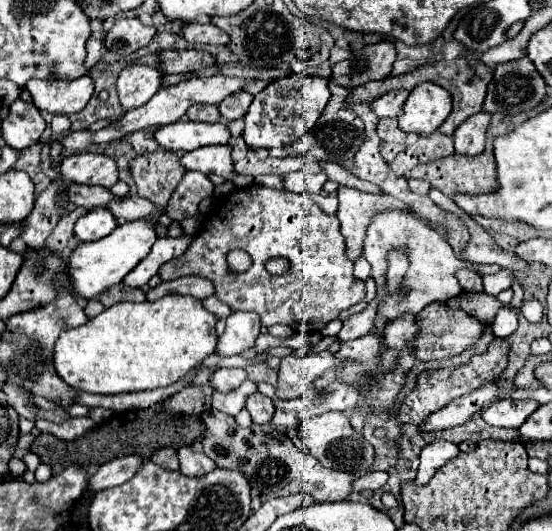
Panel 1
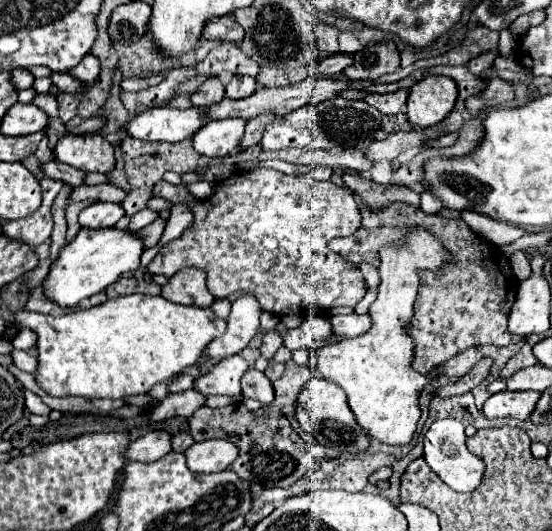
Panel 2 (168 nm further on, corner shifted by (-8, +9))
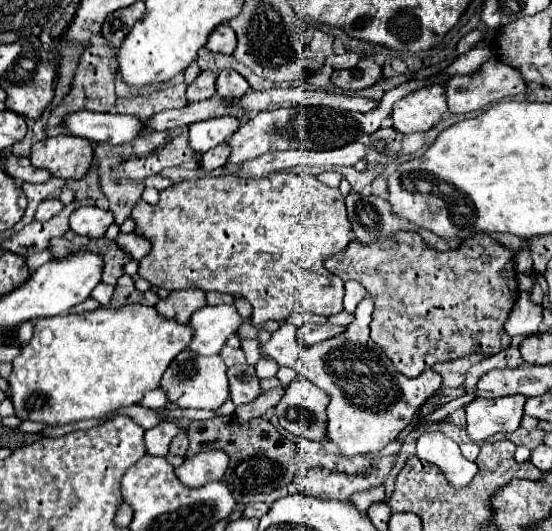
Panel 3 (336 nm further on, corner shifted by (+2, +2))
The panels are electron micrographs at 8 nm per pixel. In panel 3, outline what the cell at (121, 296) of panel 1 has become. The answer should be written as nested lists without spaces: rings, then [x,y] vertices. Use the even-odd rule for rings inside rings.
[[[122,275],[116,283],[116,289],[114,289],[114,295],[110,299],[110,307],[118,309],[122,305],[128,305],[128,303],[142,303],[144,299],[144,293],[140,293],[136,287],[134,287],[134,281],[132,277],[128,275]]]

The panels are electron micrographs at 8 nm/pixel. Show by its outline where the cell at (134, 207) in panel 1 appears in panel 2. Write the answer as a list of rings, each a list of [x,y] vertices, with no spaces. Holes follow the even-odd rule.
[[[98,184],[98,186],[78,186],[72,188],[68,200],[82,202],[82,200],[102,200],[102,202],[122,202],[126,196],[124,190],[112,184]]]

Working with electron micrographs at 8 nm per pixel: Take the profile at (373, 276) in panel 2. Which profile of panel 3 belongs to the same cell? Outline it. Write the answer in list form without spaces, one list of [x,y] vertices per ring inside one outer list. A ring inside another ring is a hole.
[[[348,281],[346,283],[346,295],[344,295],[344,311],[354,313],[358,303],[366,297],[366,289],[358,281]]]

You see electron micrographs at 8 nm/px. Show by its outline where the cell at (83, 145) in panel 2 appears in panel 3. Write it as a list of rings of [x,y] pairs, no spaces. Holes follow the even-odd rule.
[[[56,135],[34,143],[30,161],[60,179],[82,179],[92,167],[94,143],[74,135]]]

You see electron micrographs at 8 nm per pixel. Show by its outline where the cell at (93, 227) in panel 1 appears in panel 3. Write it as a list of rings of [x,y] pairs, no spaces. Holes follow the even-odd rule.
[[[80,207],[70,215],[70,229],[76,235],[84,237],[104,237],[106,229],[114,223],[114,217],[110,211],[98,209],[98,207]]]

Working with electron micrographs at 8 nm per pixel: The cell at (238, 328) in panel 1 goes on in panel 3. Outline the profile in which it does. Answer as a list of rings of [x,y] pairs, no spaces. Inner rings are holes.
[[[234,305],[202,307],[190,319],[190,327],[194,329],[190,351],[202,357],[220,355],[228,337],[234,335],[240,329],[240,325],[242,325],[242,317]]]

